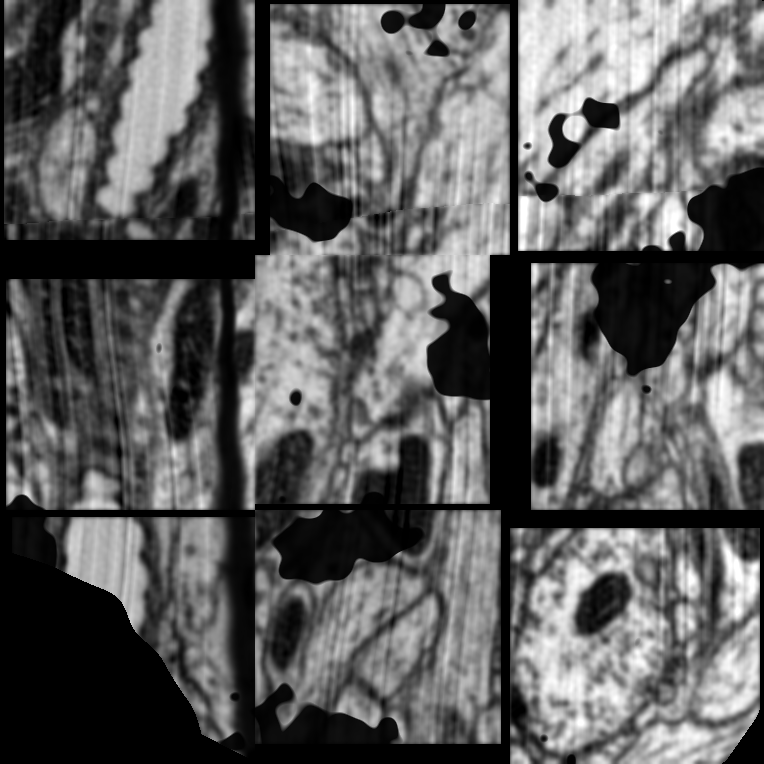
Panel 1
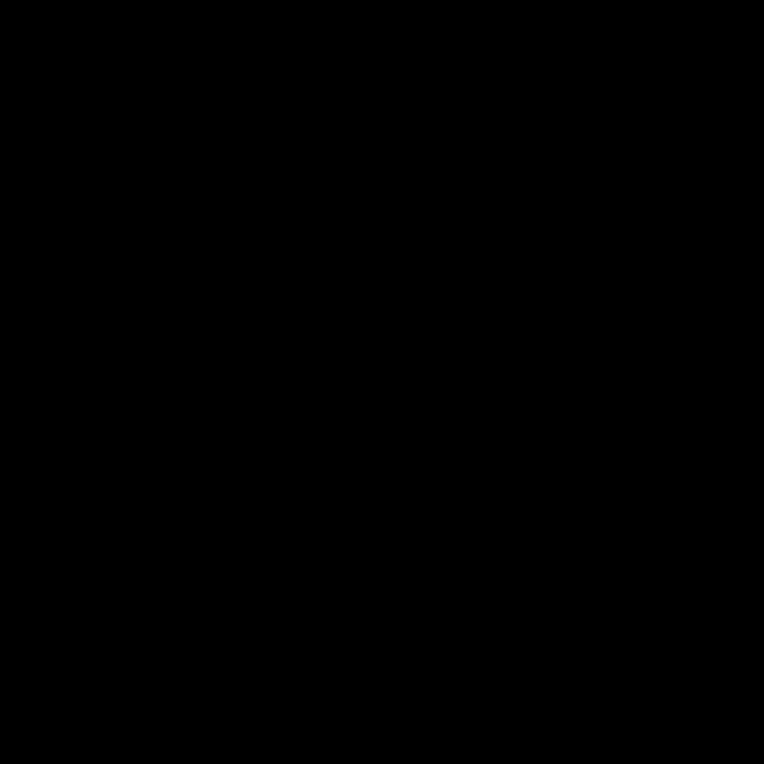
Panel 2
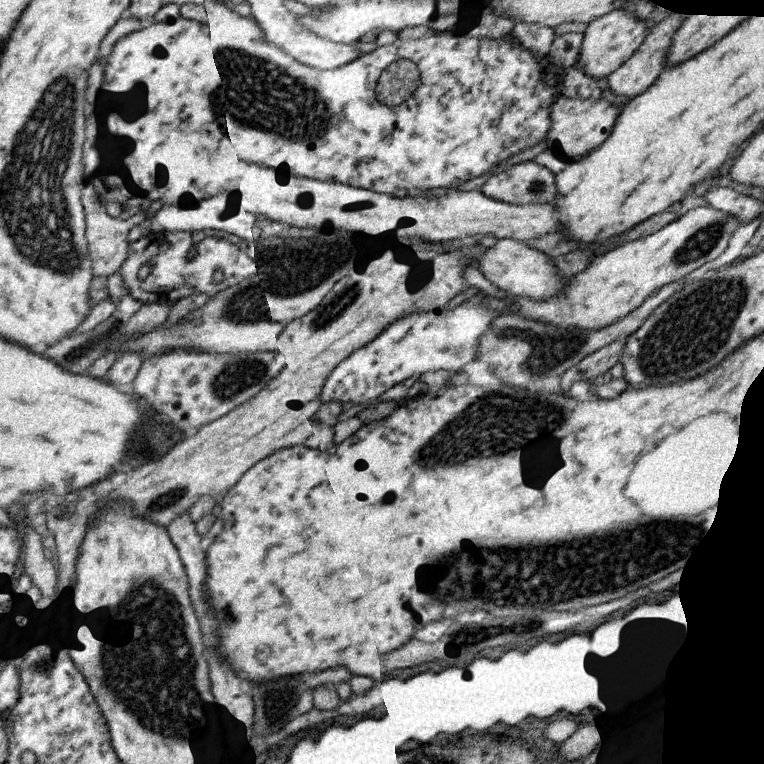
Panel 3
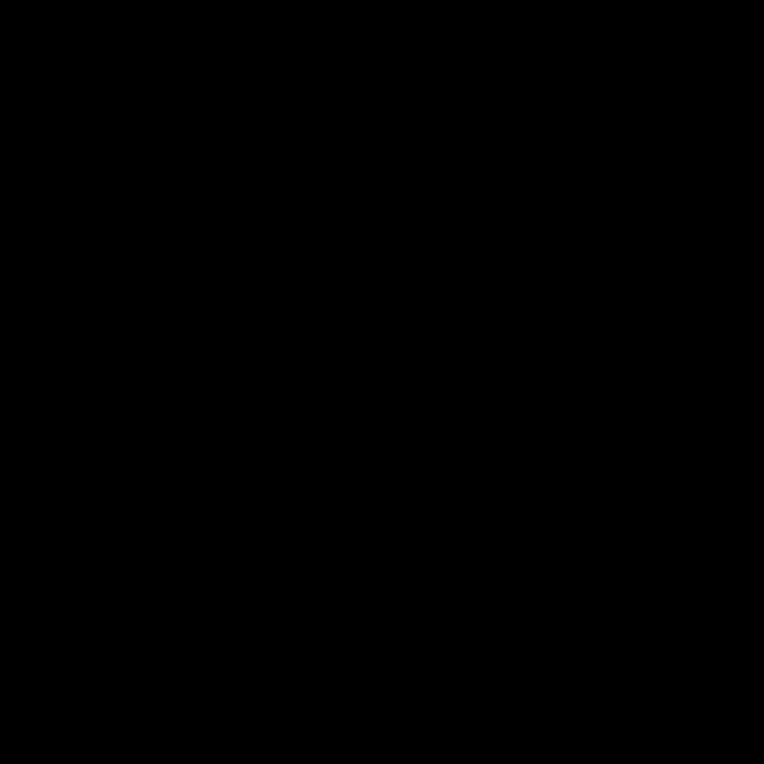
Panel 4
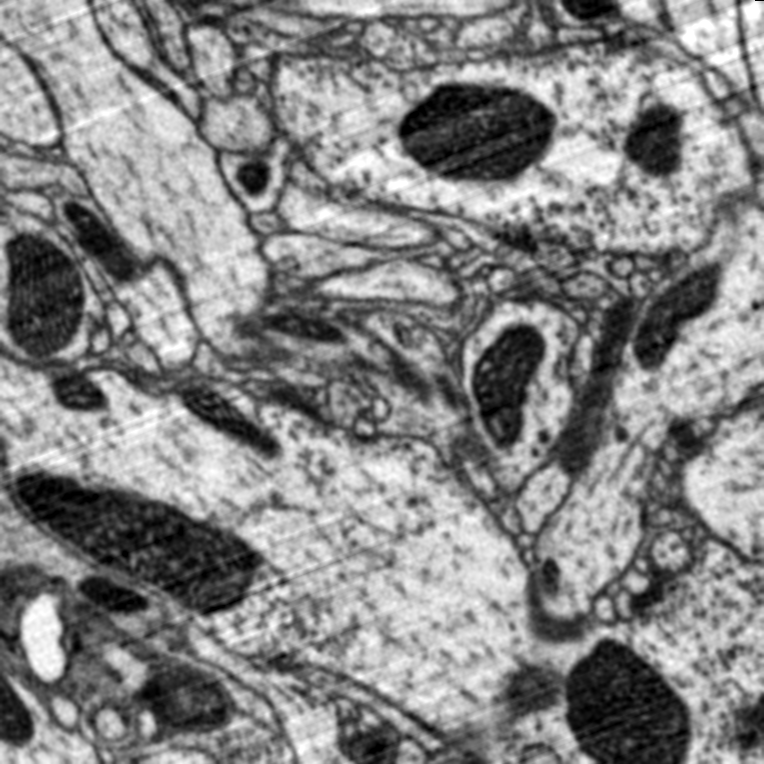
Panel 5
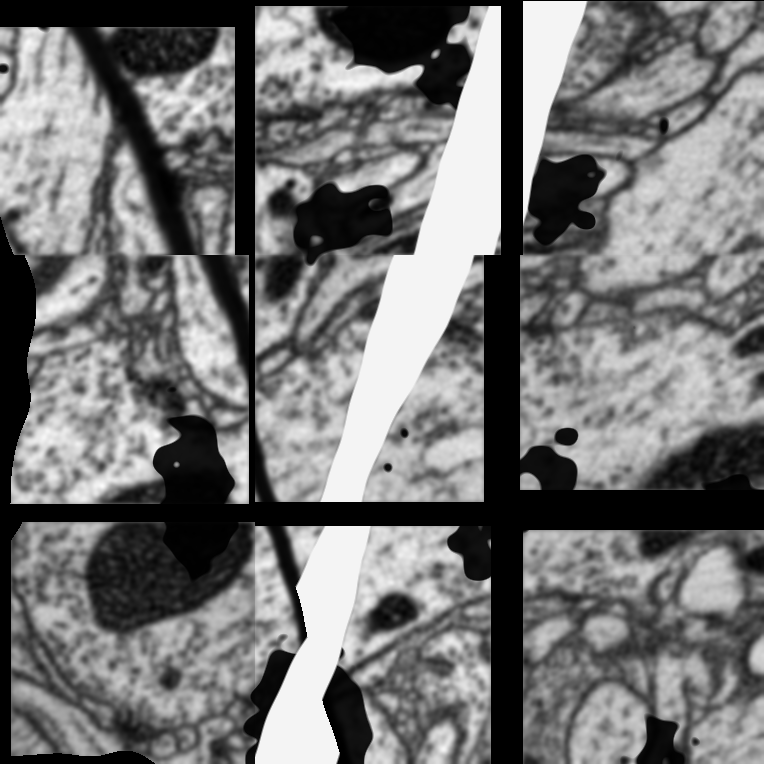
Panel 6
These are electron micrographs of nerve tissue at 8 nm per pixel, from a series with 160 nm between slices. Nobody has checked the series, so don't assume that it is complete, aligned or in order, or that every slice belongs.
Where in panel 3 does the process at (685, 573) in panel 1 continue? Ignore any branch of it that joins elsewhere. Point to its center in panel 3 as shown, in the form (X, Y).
(283, 28)

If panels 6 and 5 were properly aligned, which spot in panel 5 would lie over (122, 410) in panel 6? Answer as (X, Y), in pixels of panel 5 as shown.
(684, 596)

